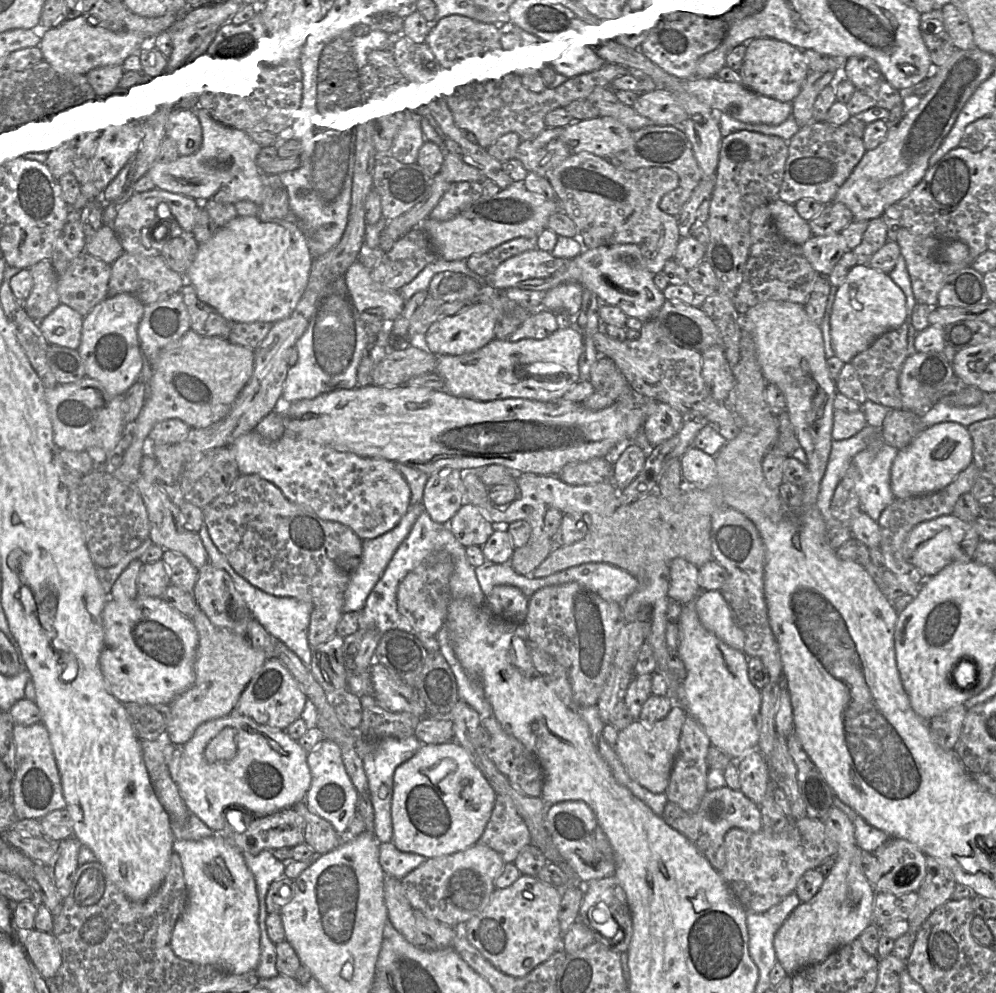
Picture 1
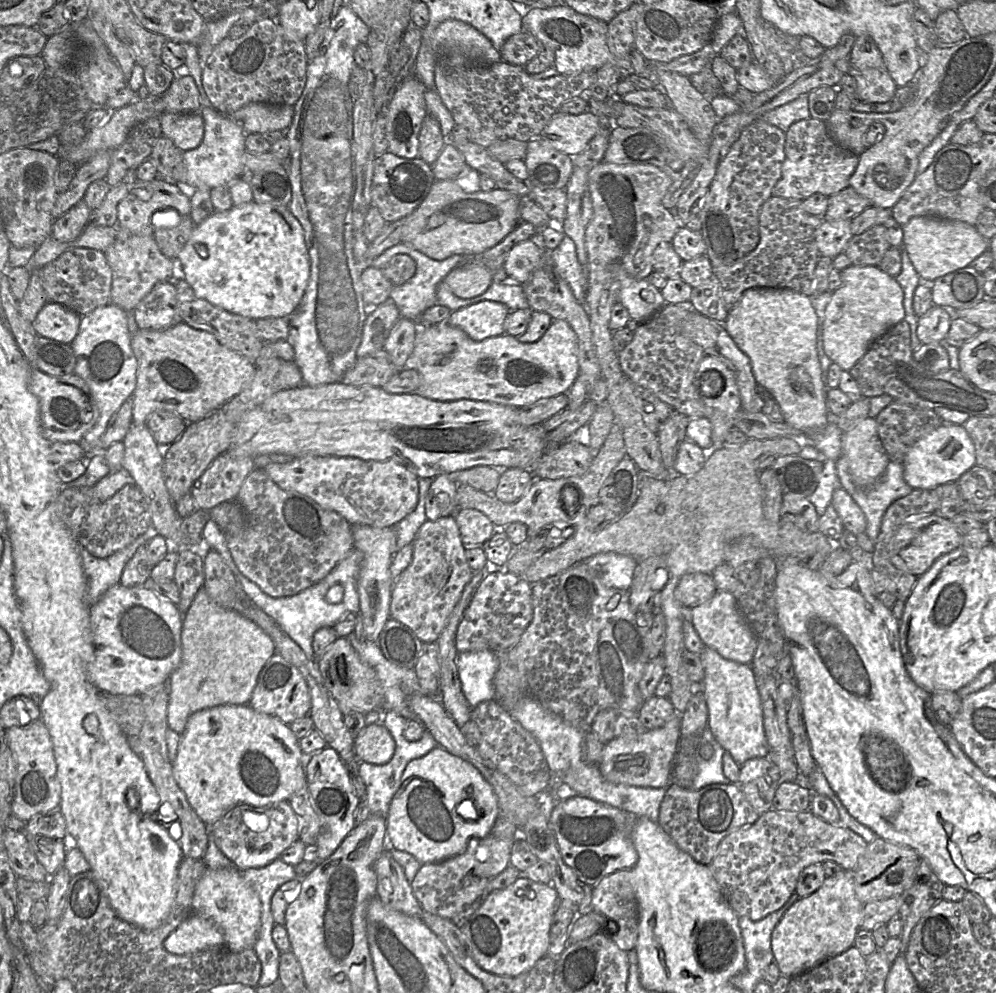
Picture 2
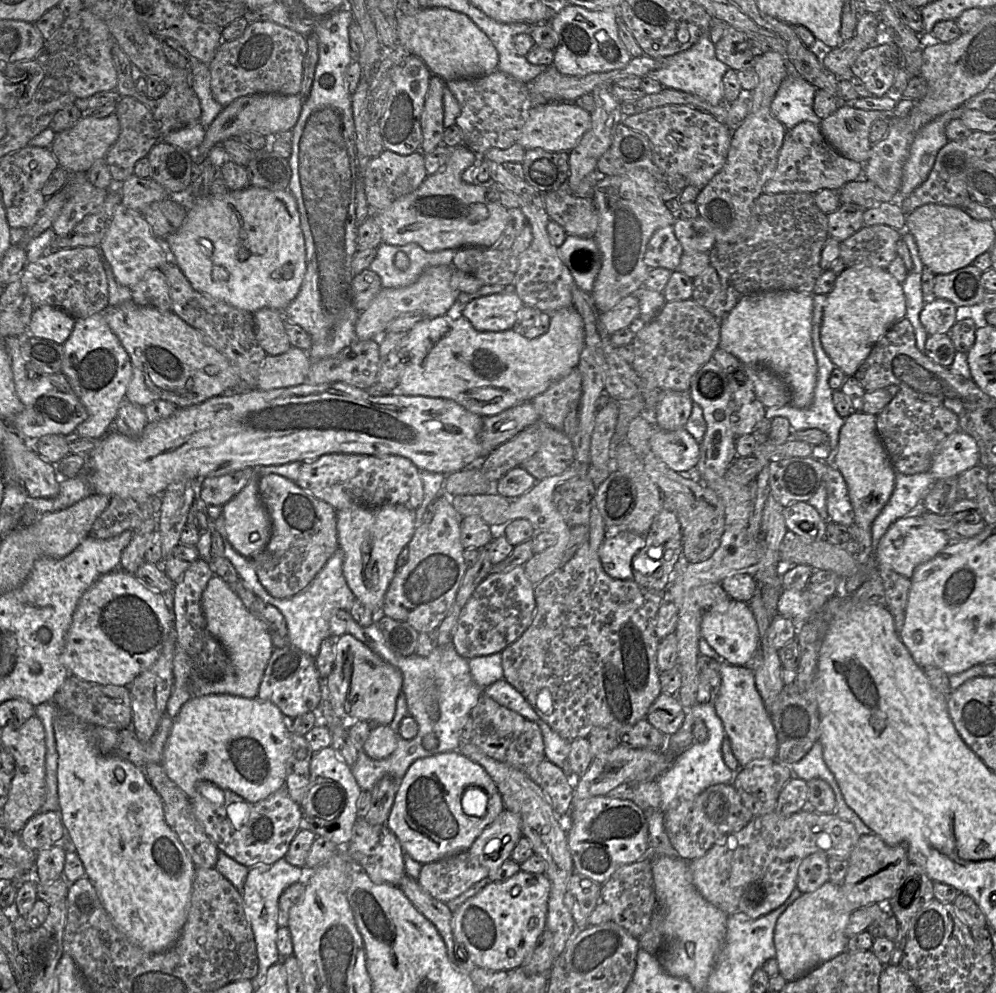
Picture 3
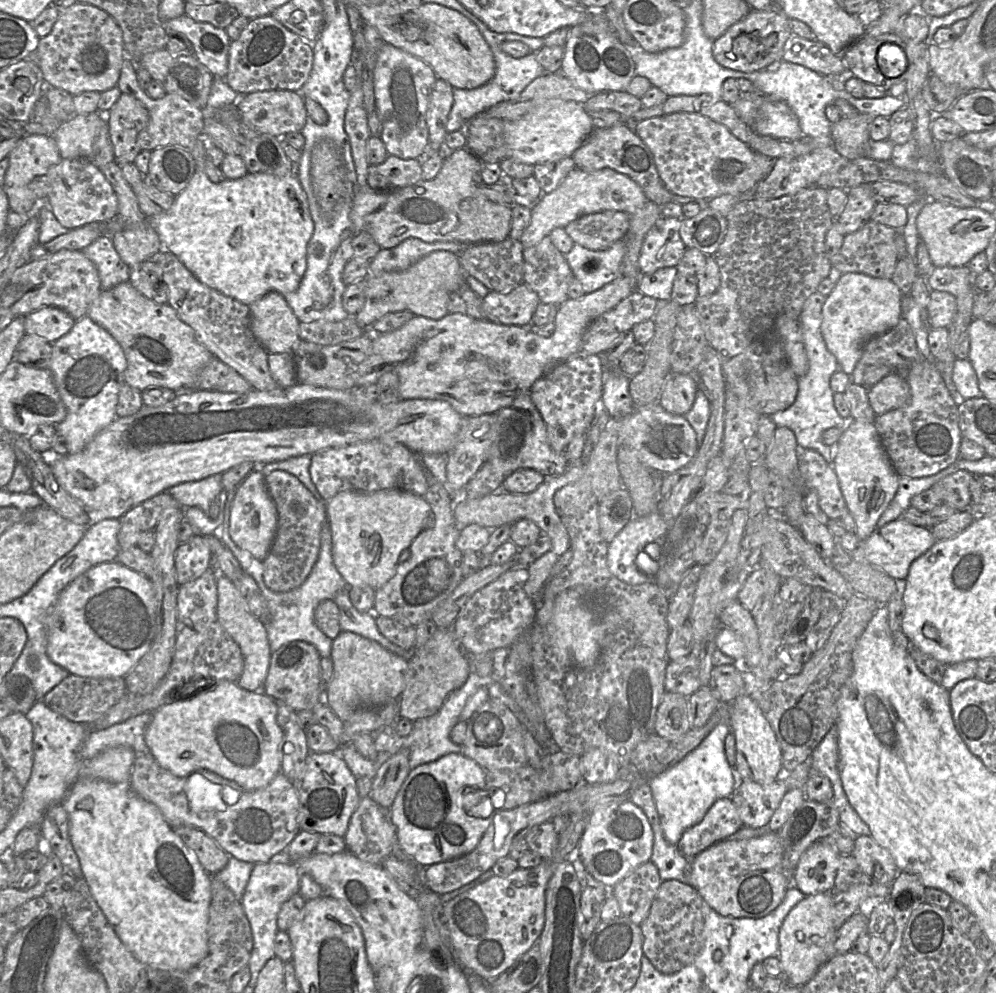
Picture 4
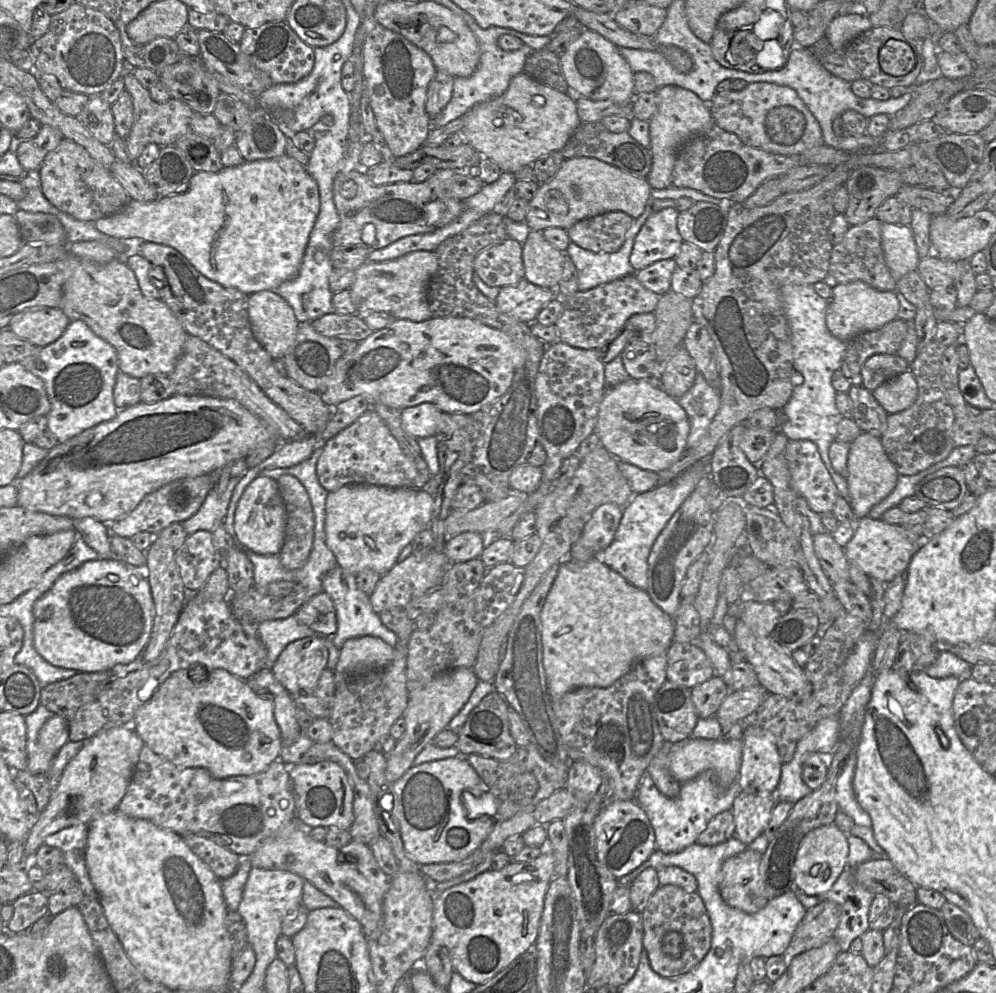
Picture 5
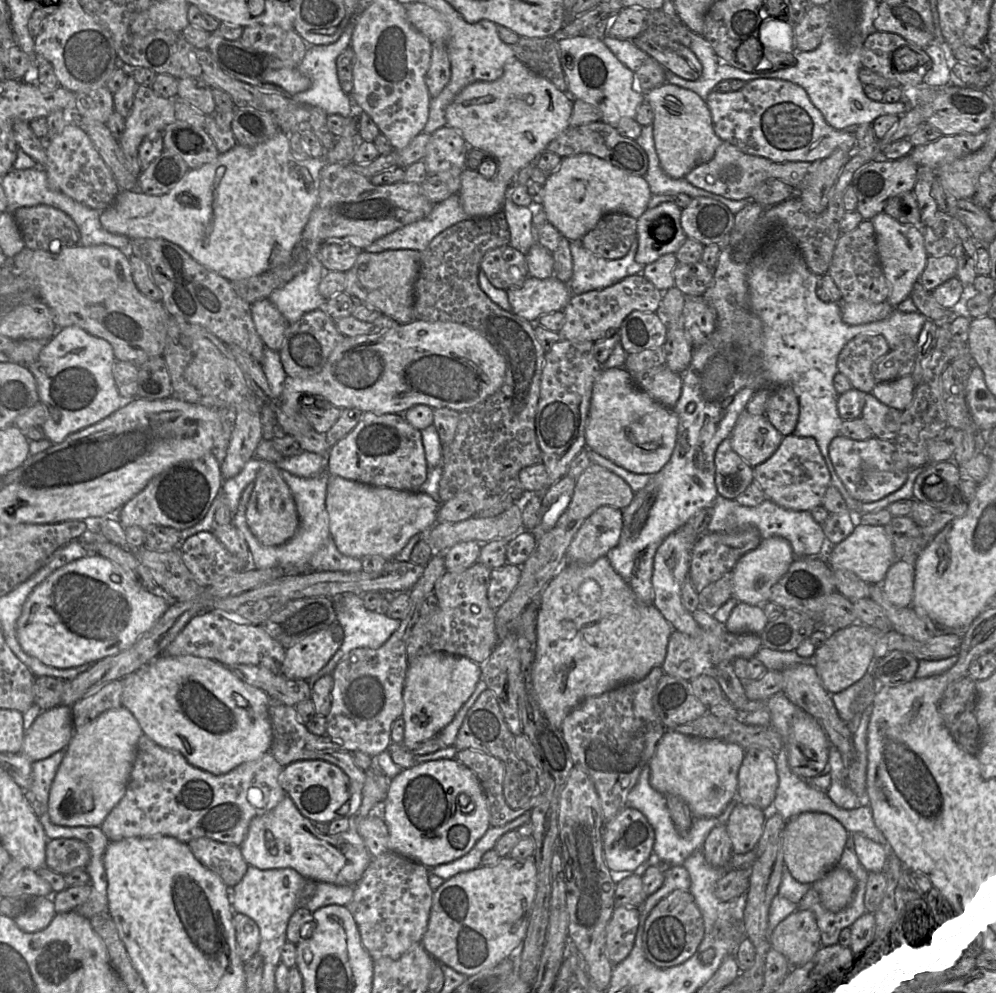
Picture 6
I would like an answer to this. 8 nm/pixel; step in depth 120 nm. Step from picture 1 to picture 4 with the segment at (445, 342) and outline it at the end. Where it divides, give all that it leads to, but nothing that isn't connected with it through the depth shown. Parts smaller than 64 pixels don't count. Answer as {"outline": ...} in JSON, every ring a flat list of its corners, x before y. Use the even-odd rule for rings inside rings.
{"outline":[[521,282,507,291,490,291,482,298,482,312,493,323,529,327,539,303,537,293]]}

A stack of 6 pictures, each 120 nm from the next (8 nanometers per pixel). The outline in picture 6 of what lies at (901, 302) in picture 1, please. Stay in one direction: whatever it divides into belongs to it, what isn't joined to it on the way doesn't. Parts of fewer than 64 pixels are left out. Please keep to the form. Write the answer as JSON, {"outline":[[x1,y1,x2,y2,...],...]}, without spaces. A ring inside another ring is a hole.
{"outline":[[865,300,838,302,841,309,841,317,848,325,859,325,883,320,888,317,895,307,888,301,873,303]]}

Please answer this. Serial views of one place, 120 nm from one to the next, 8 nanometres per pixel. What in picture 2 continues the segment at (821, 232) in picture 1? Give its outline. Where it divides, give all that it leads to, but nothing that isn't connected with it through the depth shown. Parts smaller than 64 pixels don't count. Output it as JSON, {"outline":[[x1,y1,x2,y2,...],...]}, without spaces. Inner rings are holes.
{"outline":[[848,186,829,197,823,219,828,221,852,220,870,206,871,202,866,197]]}

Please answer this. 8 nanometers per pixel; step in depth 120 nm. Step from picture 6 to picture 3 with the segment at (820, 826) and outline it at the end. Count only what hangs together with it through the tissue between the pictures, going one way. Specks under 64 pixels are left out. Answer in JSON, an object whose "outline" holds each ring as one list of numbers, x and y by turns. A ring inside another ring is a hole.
{"outline":[[821,853,812,854,798,868,796,888,803,894,811,893,829,881,828,857]]}

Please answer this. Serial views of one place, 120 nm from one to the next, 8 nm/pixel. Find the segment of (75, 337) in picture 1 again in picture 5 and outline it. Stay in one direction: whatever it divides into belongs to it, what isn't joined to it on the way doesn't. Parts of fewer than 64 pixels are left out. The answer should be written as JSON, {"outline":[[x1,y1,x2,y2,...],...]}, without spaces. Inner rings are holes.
{"outline":[[42,307,14,315,8,329,37,347,45,347,59,339,70,322,61,309]]}

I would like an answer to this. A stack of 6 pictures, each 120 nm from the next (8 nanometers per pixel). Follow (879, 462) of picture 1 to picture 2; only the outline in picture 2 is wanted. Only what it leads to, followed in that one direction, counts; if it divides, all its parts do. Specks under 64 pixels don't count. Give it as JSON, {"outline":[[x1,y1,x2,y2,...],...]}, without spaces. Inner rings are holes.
{"outline":[[845,455,836,464,840,487,850,494,864,512,867,520,865,533,875,543,888,507,913,491,903,478,903,464,890,460,884,475,876,483,866,487,854,482]]}

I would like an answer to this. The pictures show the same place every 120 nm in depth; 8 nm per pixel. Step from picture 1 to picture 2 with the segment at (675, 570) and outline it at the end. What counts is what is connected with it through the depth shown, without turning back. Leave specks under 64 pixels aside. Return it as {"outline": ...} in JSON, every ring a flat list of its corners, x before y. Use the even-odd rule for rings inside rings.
{"outline":[[694,572,680,578,674,595,683,606,693,608,709,600,716,591,711,574]]}

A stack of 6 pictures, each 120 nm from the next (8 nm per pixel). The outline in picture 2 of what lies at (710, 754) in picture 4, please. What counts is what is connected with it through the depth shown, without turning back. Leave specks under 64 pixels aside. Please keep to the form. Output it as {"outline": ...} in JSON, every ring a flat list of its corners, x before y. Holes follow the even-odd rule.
{"outline":[[708,726,703,731,701,740,706,740,713,746,714,754,710,760,703,760,697,751,698,771,691,789,700,790,711,784,729,784,730,781,723,773,723,754,725,750,715,740]]}

